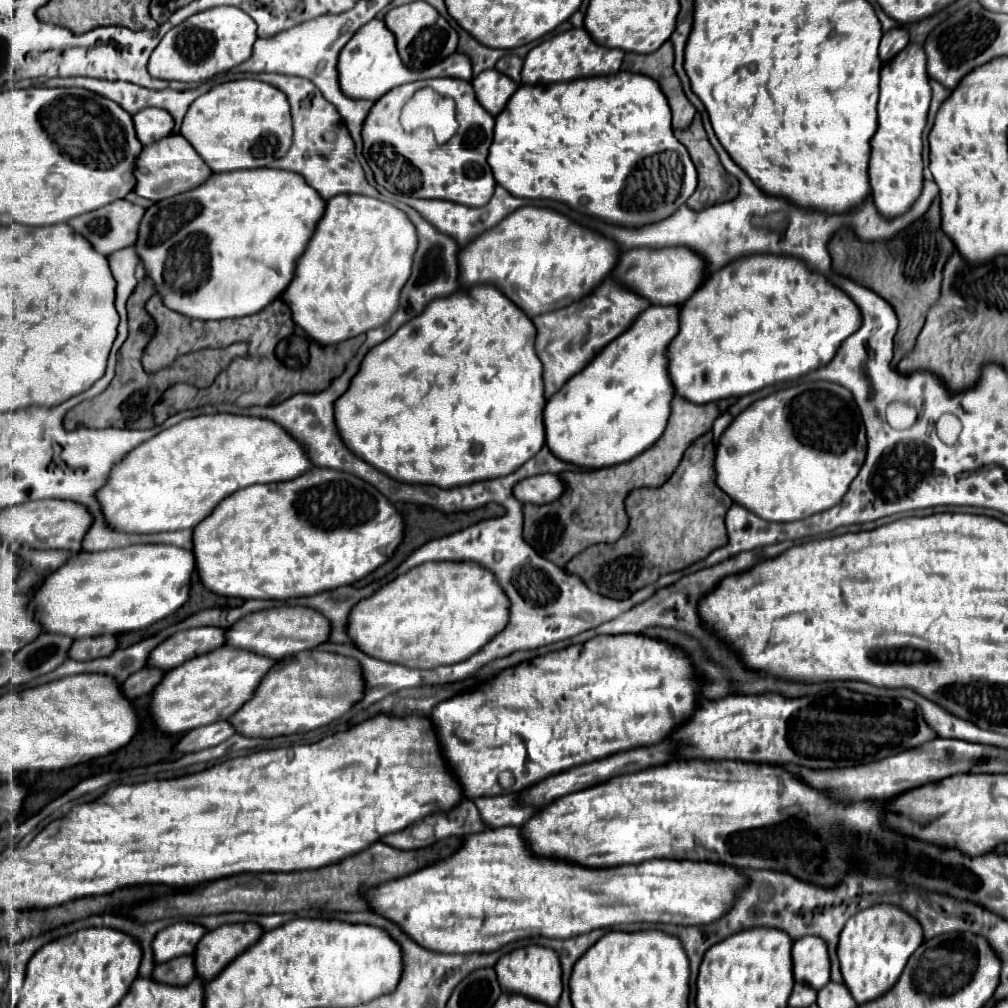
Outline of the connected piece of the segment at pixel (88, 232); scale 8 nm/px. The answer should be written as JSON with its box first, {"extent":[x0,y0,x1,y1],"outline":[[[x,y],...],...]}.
{"extent":[68,200,144,256],"outline":[[[114,200],[94,212],[76,216],[68,224],[80,232],[104,256],[136,244],[136,234],[144,208],[128,200]]]}

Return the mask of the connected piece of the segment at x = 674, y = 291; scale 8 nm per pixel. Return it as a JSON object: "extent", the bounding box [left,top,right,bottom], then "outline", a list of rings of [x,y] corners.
{"extent":[614,248,704,306],"outline":[[[634,248],[626,250],[614,268],[614,278],[624,286],[632,288],[640,296],[648,298],[652,304],[674,304],[682,306],[704,282],[704,262],[692,254],[692,250],[672,248],[672,250],[652,250],[652,248]]]}

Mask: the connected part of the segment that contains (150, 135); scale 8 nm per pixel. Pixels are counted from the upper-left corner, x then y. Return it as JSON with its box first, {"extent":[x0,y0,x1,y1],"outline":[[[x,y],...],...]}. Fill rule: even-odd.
{"extent":[134,108,174,146],"outline":[[[144,108],[138,114],[134,114],[134,126],[138,140],[146,146],[172,134],[174,118],[162,108]]]}

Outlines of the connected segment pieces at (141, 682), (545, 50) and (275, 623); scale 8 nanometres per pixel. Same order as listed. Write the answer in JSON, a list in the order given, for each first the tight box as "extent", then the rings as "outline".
[{"extent":[124,668,164,698],"outline":[[[142,668],[140,672],[132,674],[124,684],[124,694],[128,694],[128,698],[140,698],[140,696],[146,696],[152,692],[152,686],[156,686],[156,682],[160,678],[164,678],[164,670],[148,670],[148,668]]]},{"extent":[522,28,624,84],"outline":[[[572,28],[562,34],[552,36],[550,40],[544,40],[536,48],[528,52],[524,58],[522,68],[522,84],[540,84],[540,82],[568,82],[582,76],[598,76],[598,74],[612,74],[620,70],[624,52],[622,50],[608,50],[598,46],[590,40],[588,32],[584,28]]]},{"extent":[226,606,330,660],"outline":[[[276,606],[276,608],[254,612],[244,616],[234,626],[230,626],[226,632],[228,644],[270,656],[274,660],[282,660],[284,656],[302,650],[312,650],[324,644],[328,640],[328,634],[330,634],[330,620],[318,610],[304,608],[304,606]]]}]

